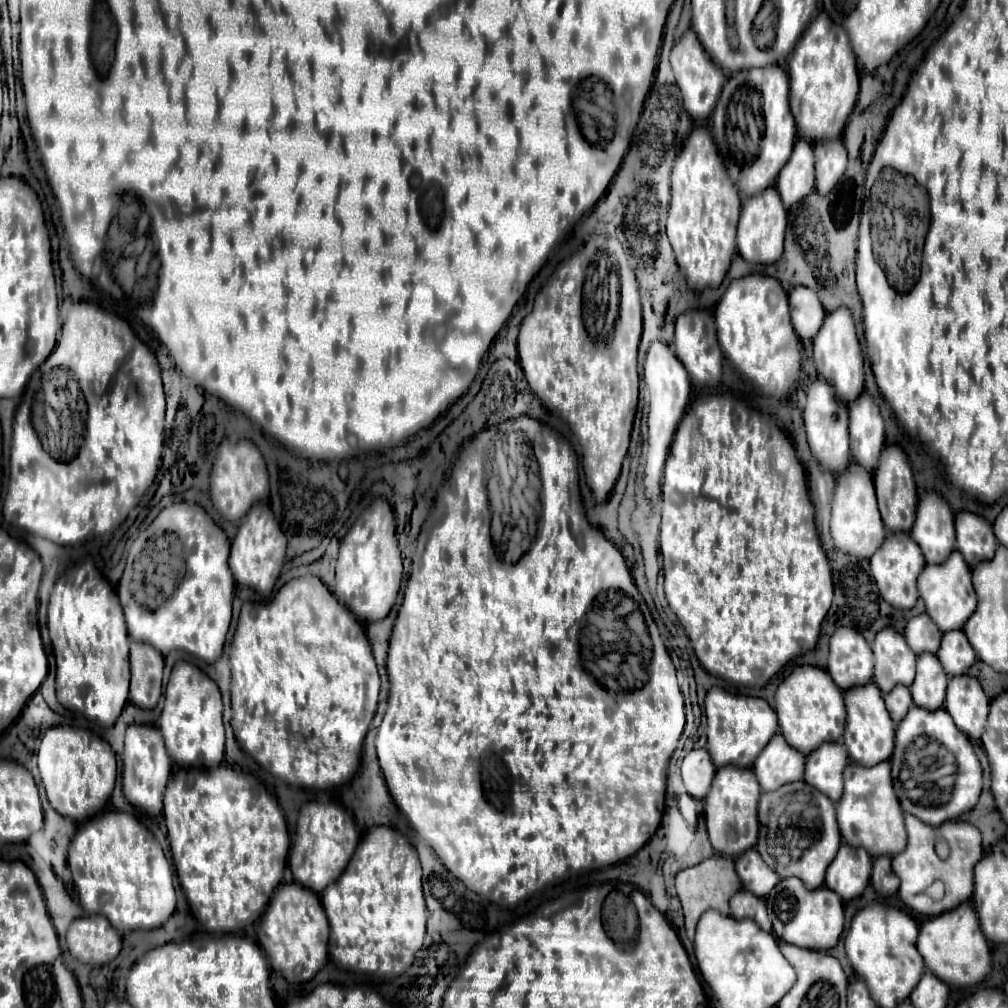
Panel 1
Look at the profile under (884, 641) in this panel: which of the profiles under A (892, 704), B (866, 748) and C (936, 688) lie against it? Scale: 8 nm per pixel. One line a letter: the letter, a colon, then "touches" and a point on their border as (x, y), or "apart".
A: touches (895, 686)
B: touches (878, 687)
C: touches (915, 671)

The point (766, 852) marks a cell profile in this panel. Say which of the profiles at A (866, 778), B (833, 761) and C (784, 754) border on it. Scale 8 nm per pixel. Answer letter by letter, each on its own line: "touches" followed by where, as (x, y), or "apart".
A: touches (837, 821)
B: touches (818, 790)
C: touches (782, 784)

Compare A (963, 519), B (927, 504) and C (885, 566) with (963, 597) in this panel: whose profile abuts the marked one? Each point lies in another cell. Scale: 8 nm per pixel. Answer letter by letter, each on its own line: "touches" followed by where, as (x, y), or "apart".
A: touches (964, 558)
B: touches (943, 560)
C: touches (916, 581)

